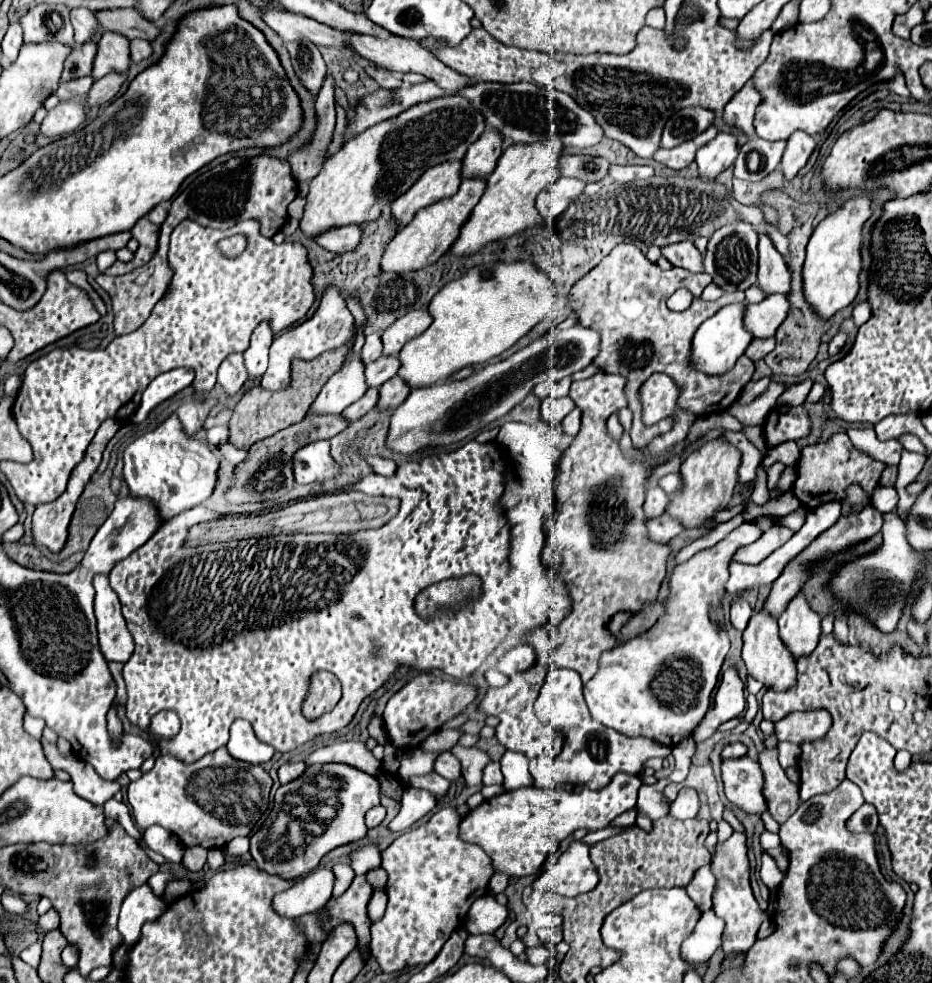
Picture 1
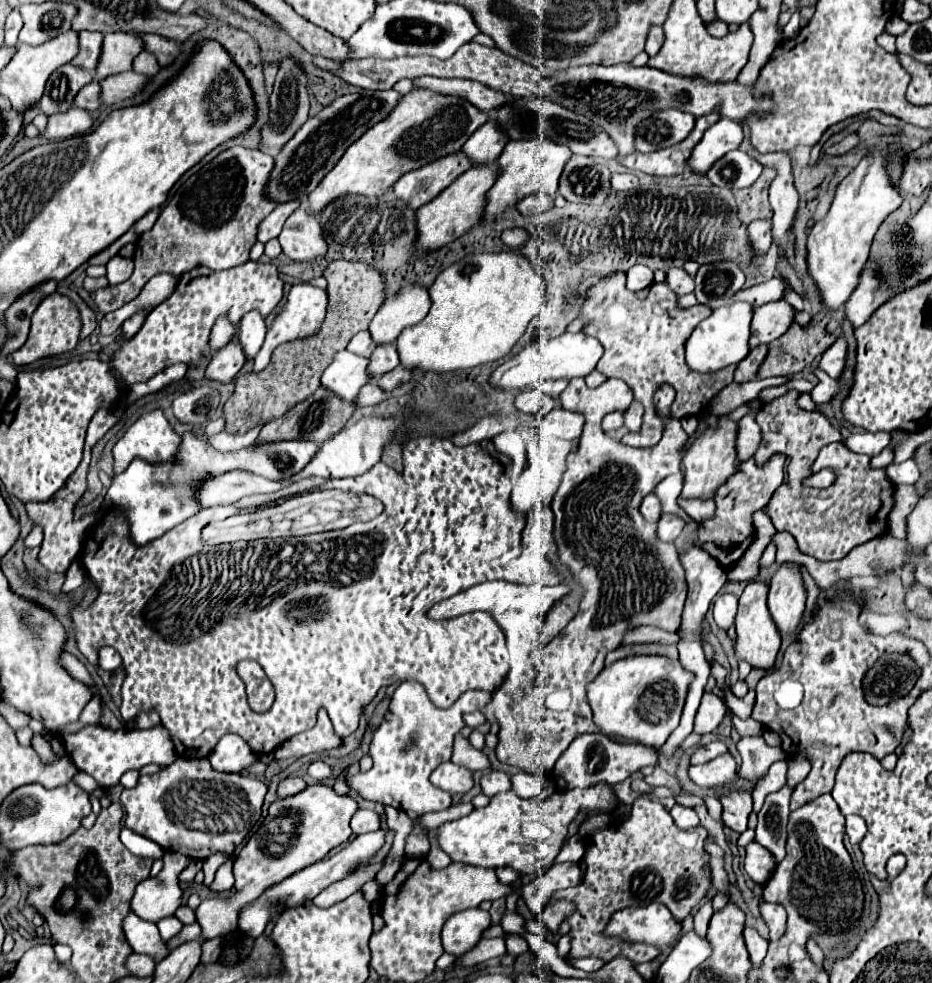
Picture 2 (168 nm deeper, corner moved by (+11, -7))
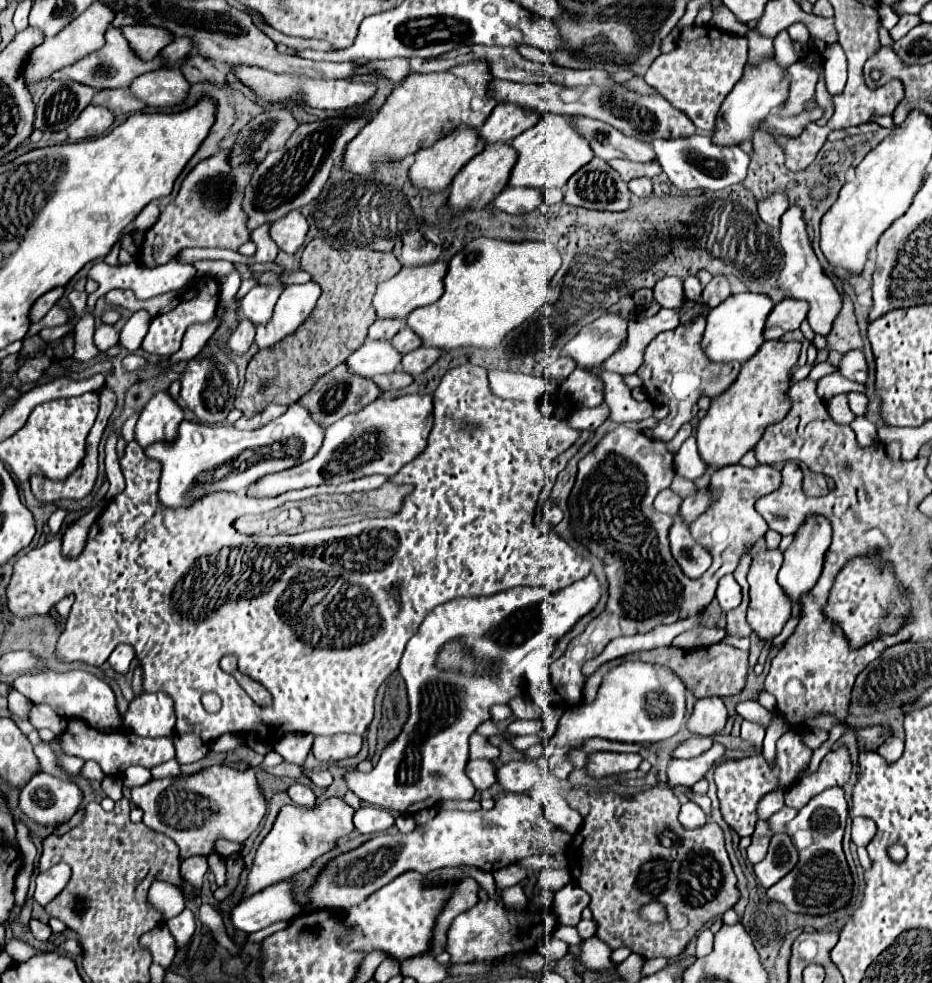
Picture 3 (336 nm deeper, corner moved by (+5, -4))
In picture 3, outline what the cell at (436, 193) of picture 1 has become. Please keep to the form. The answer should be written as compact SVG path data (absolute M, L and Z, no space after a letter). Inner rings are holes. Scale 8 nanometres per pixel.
M460 127L460 131L454 131L452 135L440 139L440 143L434 143L432 147L428 149L420 149L416 155L414 155L414 165L410 167L408 171L408 177L412 181L412 185L416 187L424 187L428 191L444 191L454 175L472 159L476 157L478 153L482 153L486 147L486 143L478 137L476 131L468 131L468 127Z

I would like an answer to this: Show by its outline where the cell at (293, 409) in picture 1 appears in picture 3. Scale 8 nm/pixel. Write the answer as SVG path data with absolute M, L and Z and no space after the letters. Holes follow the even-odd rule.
M314 239L306 245L300 267L312 275L312 281L320 283L322 295L316 303L316 311L312 311L300 329L284 339L284 343L276 343L276 347L270 347L270 351L258 351L250 359L246 383L234 401L234 407L246 417L262 413L270 403L296 403L322 375L344 363L344 359L364 343L368 327L376 321L372 307L376 285L402 269L400 261L392 253L380 253L372 249L340 251L328 247L322 239Z

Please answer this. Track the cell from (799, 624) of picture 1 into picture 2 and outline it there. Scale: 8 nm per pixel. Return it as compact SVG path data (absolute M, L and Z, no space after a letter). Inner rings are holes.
M782 564L772 576L768 608L780 634L796 634L806 604L806 586L798 564Z

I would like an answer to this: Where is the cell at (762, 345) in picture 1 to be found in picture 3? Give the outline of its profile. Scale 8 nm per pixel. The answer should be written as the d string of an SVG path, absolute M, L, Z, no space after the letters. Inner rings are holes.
M764 341L760 351L742 363L742 371L730 391L712 399L706 417L700 419L696 429L698 453L710 471L738 463L748 449L752 449L768 423L780 421L788 413L786 391L790 387L790 373L800 355L800 343L796 341Z

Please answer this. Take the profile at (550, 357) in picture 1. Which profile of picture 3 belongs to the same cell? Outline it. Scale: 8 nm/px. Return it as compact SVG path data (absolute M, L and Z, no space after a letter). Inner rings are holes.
M604 315L582 327L574 339L562 347L560 355L576 361L578 367L590 369L612 355L626 337L626 321L618 315Z

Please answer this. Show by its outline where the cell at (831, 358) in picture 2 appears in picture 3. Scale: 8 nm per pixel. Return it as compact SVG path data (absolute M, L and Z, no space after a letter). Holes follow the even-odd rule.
M852 349L852 351L844 353L842 361L838 365L838 371L856 383L866 383L866 369L868 367L866 367L866 361L864 361L864 355L860 349Z

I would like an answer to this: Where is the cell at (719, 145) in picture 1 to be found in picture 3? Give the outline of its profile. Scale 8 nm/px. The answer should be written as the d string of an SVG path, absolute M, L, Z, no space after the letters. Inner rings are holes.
M774 57L746 69L742 79L736 83L734 91L728 93L720 107L720 113L716 117L716 129L712 133L712 143L722 147L734 147L748 141L756 131L760 119L766 119L772 109L784 103L786 97L788 97L788 77L784 75L784 69L776 65Z

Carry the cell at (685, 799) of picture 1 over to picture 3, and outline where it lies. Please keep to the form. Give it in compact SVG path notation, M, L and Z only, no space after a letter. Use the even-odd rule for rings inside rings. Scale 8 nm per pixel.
M688 801L686 805L682 805L678 819L680 819L680 823L682 823L686 829L696 829L696 827L702 827L702 825L706 823L704 811L702 811L696 803L692 803L692 801Z

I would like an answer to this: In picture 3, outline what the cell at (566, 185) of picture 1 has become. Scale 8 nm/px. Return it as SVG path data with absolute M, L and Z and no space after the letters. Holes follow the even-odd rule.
M506 187L500 197L494 199L494 207L506 213L530 213L538 209L544 195L538 189L512 189Z

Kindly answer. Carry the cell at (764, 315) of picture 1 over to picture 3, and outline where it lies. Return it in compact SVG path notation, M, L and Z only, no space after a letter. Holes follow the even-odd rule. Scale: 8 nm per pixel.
M782 299L778 305L774 305L766 319L764 339L780 339L784 333L798 329L800 323L806 319L806 313L808 303L796 299Z

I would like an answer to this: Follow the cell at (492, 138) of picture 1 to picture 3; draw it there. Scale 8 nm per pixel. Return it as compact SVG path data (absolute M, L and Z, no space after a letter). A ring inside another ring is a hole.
M498 103L486 123L478 129L478 135L486 145L510 143L524 129L530 129L538 121L538 117L540 115L536 111L526 111L514 103Z

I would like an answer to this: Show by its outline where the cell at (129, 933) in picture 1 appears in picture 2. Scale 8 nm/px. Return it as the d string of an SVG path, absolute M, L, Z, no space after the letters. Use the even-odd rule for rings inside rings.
M130 912L130 918L126 916L124 934L126 934L128 944L132 946L132 950L134 950L136 954L146 954L146 956L150 956L156 964L160 962L160 958L164 958L164 956L170 952L170 948L166 946L166 942L164 942L162 936L158 934L156 924L146 922L146 920L134 916L132 912Z

